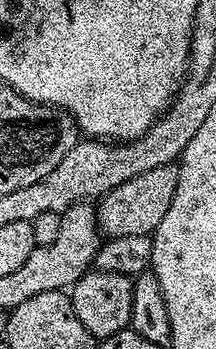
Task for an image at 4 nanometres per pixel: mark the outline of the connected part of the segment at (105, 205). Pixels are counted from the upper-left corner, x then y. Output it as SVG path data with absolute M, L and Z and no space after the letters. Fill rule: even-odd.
M175 165L162 168L150 168L150 172L142 172L142 176L134 176L134 180L126 180L126 184L118 184L96 206L96 223L100 226L101 235L108 238L120 236L142 236L151 234L162 224L162 216L170 208L170 200L174 200L174 192L178 188L179 169Z

